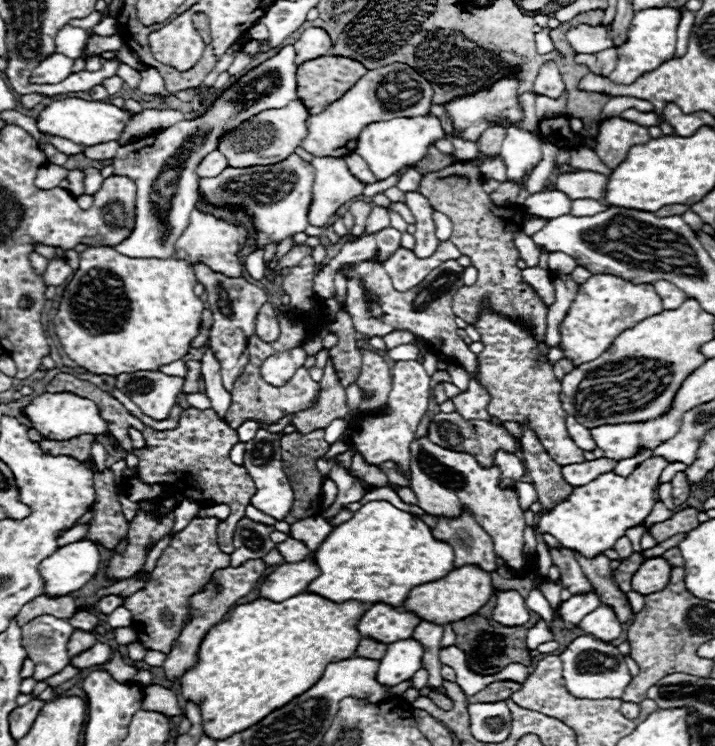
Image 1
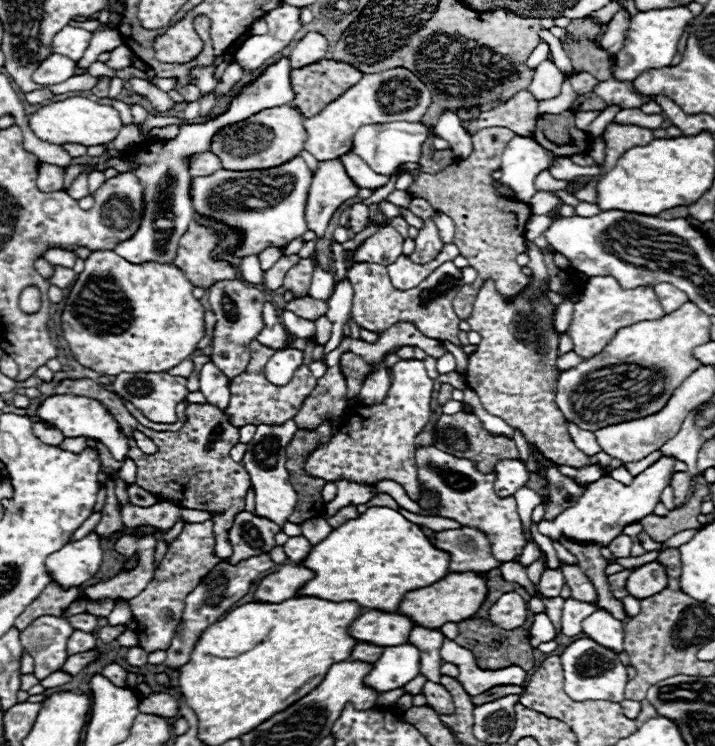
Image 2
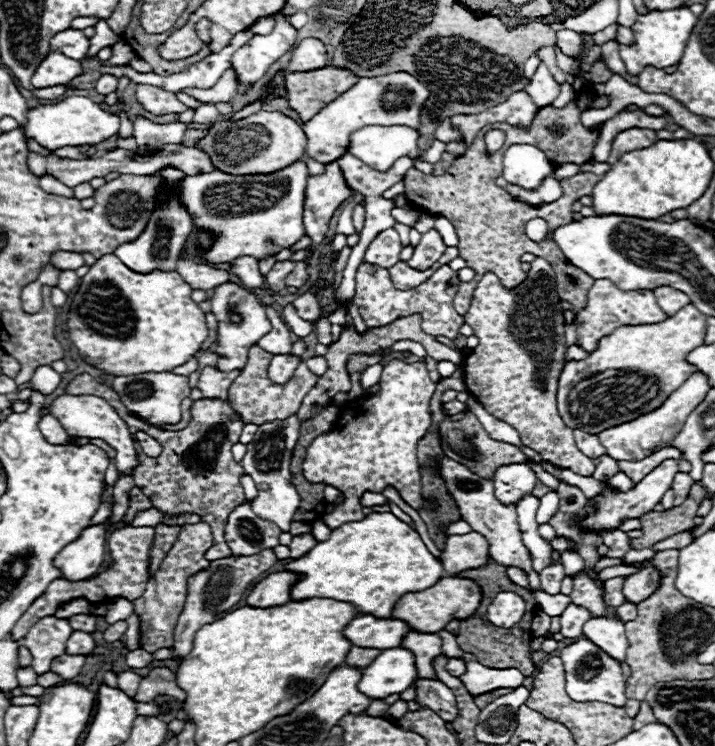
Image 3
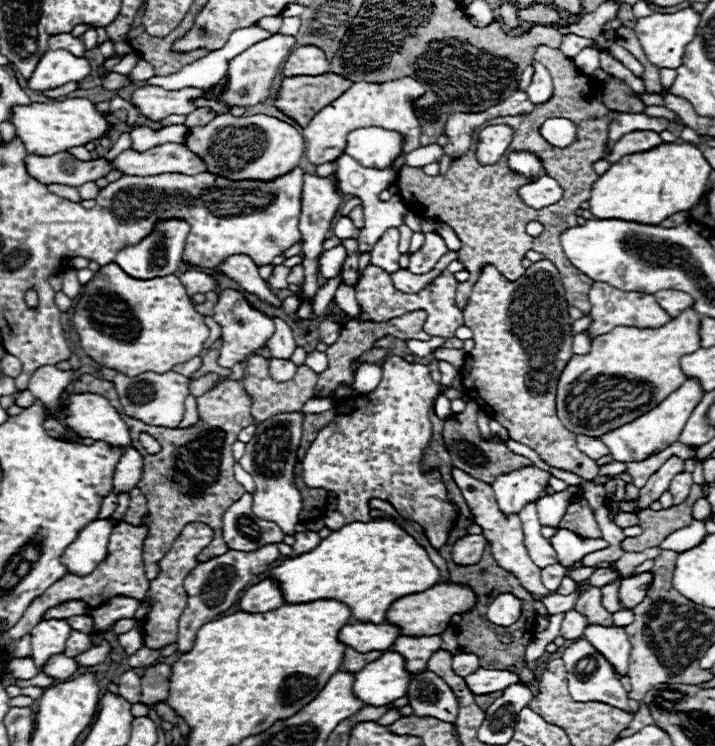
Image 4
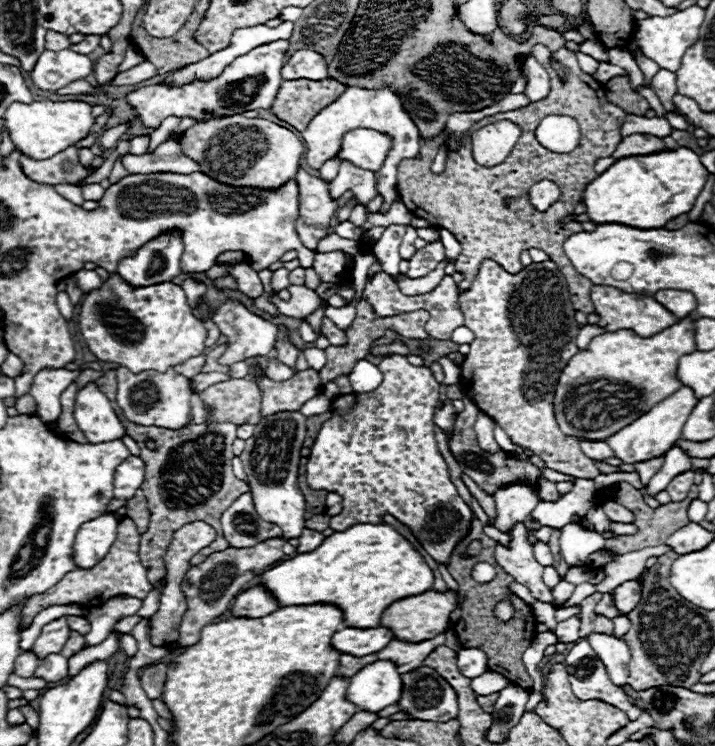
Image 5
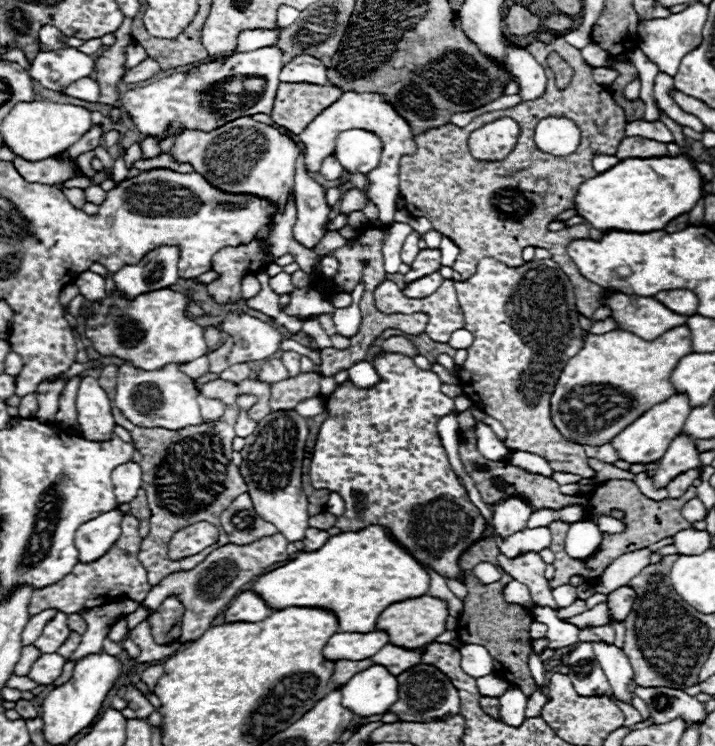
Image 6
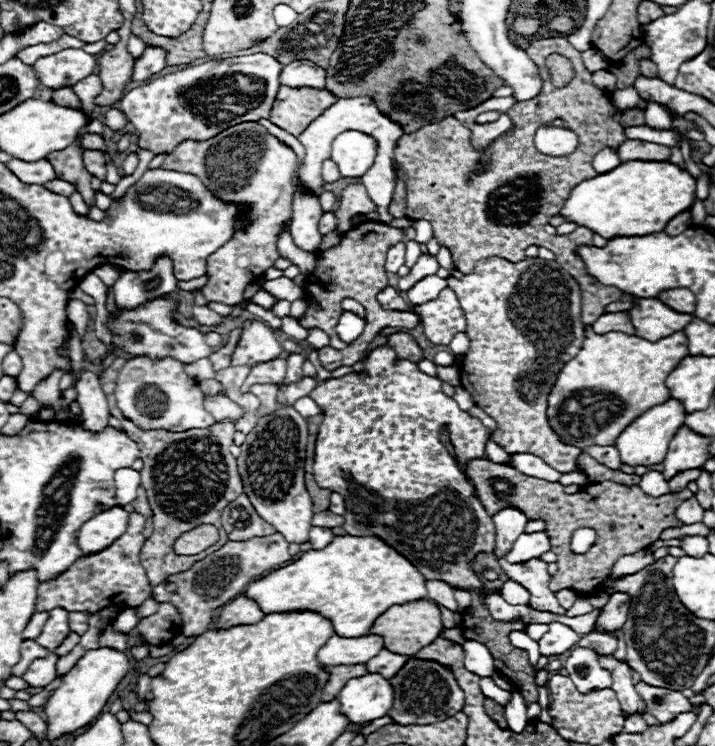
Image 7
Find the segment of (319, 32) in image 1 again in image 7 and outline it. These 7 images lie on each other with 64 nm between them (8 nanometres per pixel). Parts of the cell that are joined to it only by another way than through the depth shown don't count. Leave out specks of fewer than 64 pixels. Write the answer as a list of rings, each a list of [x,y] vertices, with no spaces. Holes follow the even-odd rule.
[[[294,60],[282,68],[280,84],[300,88],[324,88],[326,86],[326,70],[310,60]]]

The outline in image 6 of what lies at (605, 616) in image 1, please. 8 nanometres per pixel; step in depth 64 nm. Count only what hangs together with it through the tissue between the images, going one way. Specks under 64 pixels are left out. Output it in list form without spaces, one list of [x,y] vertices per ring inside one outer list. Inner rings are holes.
[[[592,642],[592,648],[596,652],[596,660],[600,660],[600,666],[604,668],[614,688],[614,694],[624,702],[632,702],[632,696],[634,696],[630,692],[632,668],[624,650],[618,648],[616,644],[606,644],[606,642]]]

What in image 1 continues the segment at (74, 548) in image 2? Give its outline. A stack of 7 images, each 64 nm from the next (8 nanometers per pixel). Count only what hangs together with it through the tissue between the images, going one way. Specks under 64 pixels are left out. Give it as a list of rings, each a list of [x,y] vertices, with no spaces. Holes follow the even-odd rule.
[[[88,540],[72,542],[58,548],[38,566],[38,572],[44,578],[44,594],[50,598],[66,596],[80,590],[98,572],[98,566],[98,548]]]

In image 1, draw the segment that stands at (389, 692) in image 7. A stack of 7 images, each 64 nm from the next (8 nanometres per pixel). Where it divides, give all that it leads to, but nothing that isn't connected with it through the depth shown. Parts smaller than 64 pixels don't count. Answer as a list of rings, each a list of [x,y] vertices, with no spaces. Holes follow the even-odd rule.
[[[412,638],[388,644],[388,652],[380,660],[378,680],[386,686],[396,686],[412,678],[414,672],[422,668],[422,654],[424,646]]]

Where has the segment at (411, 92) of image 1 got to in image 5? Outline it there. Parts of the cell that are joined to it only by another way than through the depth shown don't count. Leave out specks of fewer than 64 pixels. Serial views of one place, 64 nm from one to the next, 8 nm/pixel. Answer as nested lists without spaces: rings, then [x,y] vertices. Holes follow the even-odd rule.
[[[352,86],[338,100],[328,104],[318,116],[314,116],[314,120],[310,120],[308,128],[304,132],[300,132],[300,138],[306,144],[306,162],[312,168],[320,168],[326,160],[332,160],[334,156],[338,156],[340,146],[342,146],[342,138],[352,128],[376,128],[378,132],[388,132],[388,136],[392,136],[392,140],[394,140],[394,148],[392,148],[388,160],[384,162],[384,168],[375,172],[376,188],[384,196],[382,210],[386,210],[398,198],[396,174],[398,174],[400,160],[412,158],[420,150],[418,126],[414,124],[410,114],[404,110],[400,96],[396,92],[392,92],[392,88],[370,90],[370,88]]]

